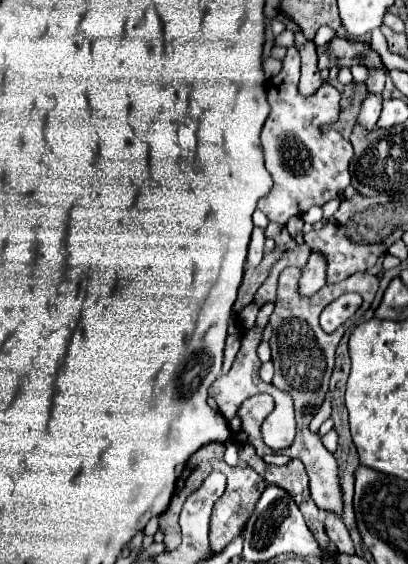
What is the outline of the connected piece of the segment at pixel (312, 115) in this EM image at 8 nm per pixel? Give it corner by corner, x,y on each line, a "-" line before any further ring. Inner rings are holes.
290,46
282,70
268,80
266,94
272,112
262,130
262,148
266,170
272,174
272,190
258,200
258,208
278,224
286,224
290,216
302,216
312,206
322,206
332,198
340,198
350,184
350,158
354,156
352,144
342,138
332,126
340,114
340,92
332,84
322,84
314,96
298,94
300,54
-
290,152
290,154
288,154

